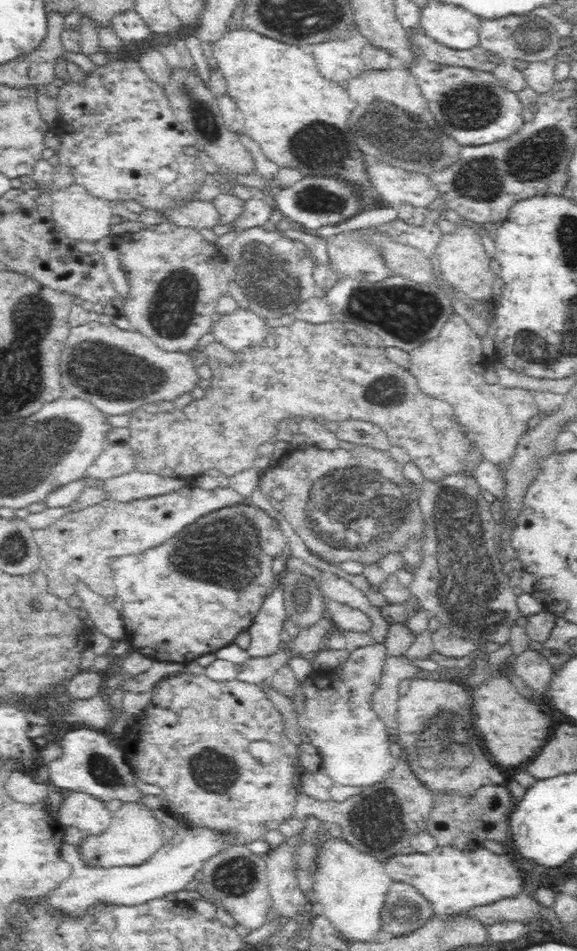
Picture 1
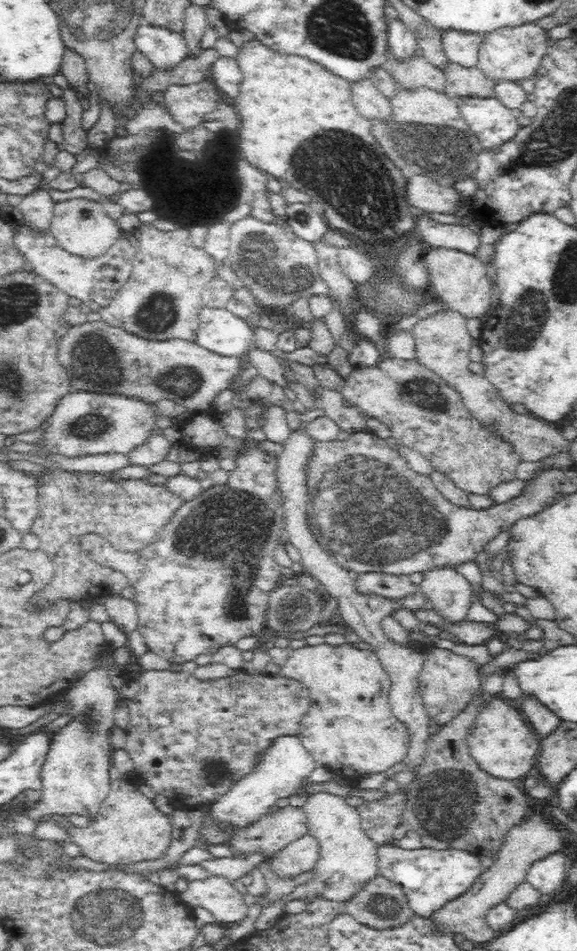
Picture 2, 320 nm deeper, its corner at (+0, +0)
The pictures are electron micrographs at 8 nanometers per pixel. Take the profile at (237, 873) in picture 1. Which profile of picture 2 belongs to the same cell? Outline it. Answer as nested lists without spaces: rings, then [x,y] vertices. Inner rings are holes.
[[[211,875],[204,880],[189,882],[181,899],[193,910],[206,908],[217,917],[216,924],[234,926],[246,918],[249,906],[242,899],[242,893],[234,888],[230,879]]]

